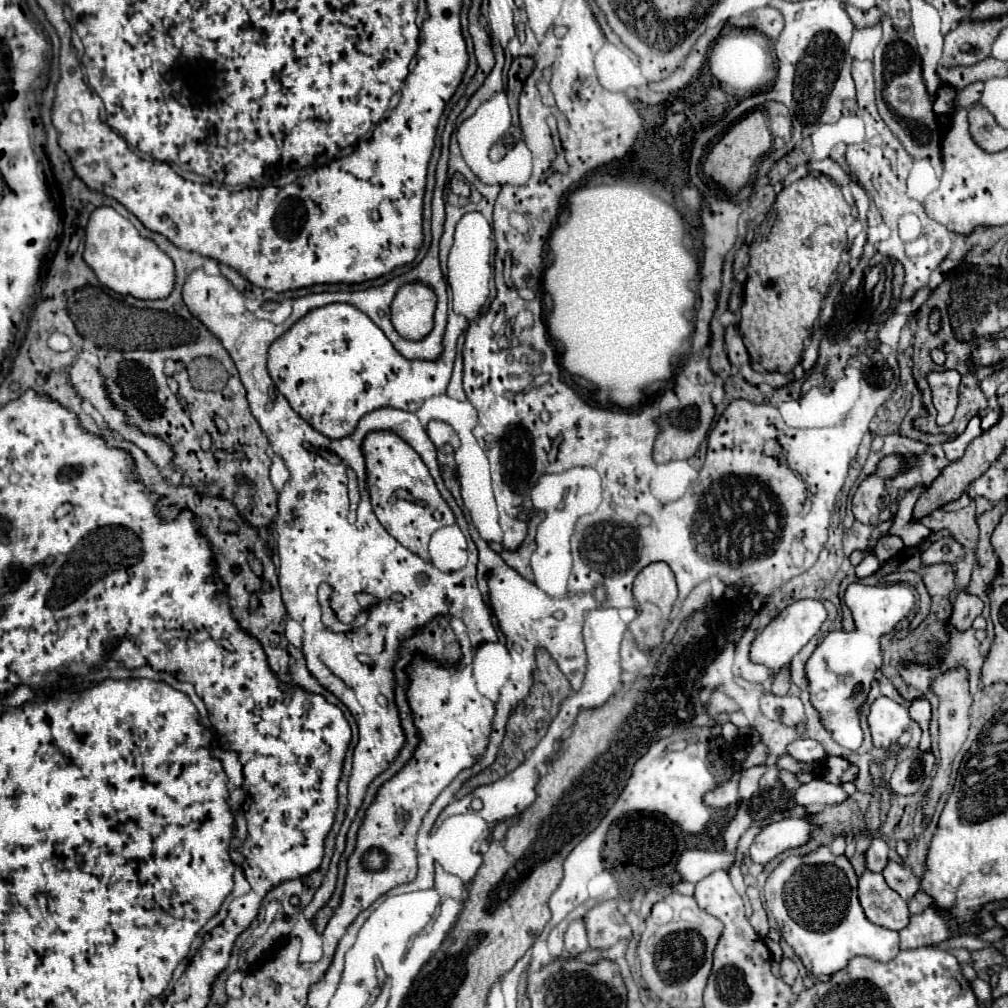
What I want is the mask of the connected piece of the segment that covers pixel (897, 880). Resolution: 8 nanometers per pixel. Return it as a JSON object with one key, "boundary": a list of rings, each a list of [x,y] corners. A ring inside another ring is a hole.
{"boundary":[[[891,861],[885,871],[883,871],[883,877],[887,881],[887,885],[891,889],[895,889],[905,901],[909,901],[917,891],[919,891],[919,879],[901,863],[895,863]]]}

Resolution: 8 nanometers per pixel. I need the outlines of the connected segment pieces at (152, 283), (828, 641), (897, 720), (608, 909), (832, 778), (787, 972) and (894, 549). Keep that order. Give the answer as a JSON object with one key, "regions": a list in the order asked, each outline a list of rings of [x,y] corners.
{"regions":[[[[99,207],[91,213],[87,229],[85,229],[83,259],[95,271],[97,279],[105,287],[109,287],[121,295],[133,295],[137,299],[163,299],[163,297],[169,297],[175,287],[175,265],[173,265],[171,257],[167,257],[167,253],[163,253],[155,245],[155,241],[141,237],[139,231],[135,229],[135,225],[129,219],[125,219],[123,215],[119,215],[113,207]]],[[[851,583],[845,591],[845,605],[853,613],[855,631],[831,631],[817,645],[809,661],[805,663],[805,675],[809,681],[811,705],[821,717],[821,725],[831,737],[845,749],[857,751],[863,743],[863,729],[859,723],[859,707],[865,703],[875,673],[881,669],[881,637],[891,633],[901,619],[905,619],[915,607],[915,597],[905,585],[867,587]]],[[[879,697],[871,705],[869,713],[869,727],[873,735],[875,747],[891,747],[897,743],[903,731],[907,731],[911,725],[909,709],[903,707],[901,703],[895,703],[893,699]]],[[[605,901],[585,915],[585,927],[591,949],[609,949],[631,935],[631,927],[617,911],[617,901]]],[[[829,757],[829,759],[825,759],[825,763],[813,765],[813,773],[817,779],[841,785],[841,783],[857,779],[859,769],[843,757]]],[[[783,959],[781,961],[781,979],[787,985],[793,985],[793,981],[797,979],[797,965],[795,965],[795,961],[791,961],[791,959]]],[[[885,535],[877,541],[877,545],[873,547],[873,555],[877,557],[879,563],[885,563],[889,561],[891,557],[895,557],[899,551],[903,549],[903,541],[895,535]]]]}

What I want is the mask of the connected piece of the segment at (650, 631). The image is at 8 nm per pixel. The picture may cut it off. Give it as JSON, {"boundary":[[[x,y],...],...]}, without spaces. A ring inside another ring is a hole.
{"boundary":[[[651,563],[649,567],[645,567],[635,579],[633,595],[637,599],[639,613],[629,623],[629,631],[635,637],[635,643],[639,645],[639,649],[651,651],[663,643],[663,629],[667,625],[671,607],[677,599],[677,585],[675,585],[675,577],[673,577],[673,571],[669,569],[669,565],[667,563]]]}

